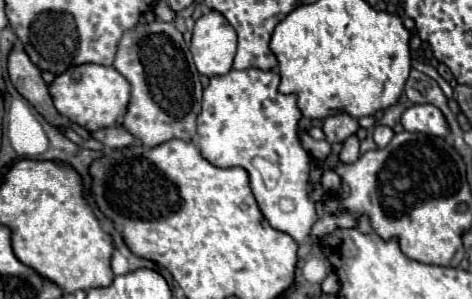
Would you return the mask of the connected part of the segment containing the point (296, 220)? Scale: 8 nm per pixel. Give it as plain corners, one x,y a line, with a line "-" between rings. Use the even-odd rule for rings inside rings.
230,70
224,76
210,78
210,86
204,90
202,110
198,114
198,134
202,156
218,166
240,166
250,176
252,194
272,228
292,236
298,246
312,242
310,230
316,222
316,206
308,198
308,172
312,156
300,146
298,124
302,112
298,108
296,94
282,94
278,90
280,76
274,70
-
254,156
262,156
280,166
282,176
272,190
262,182
260,172
250,164

